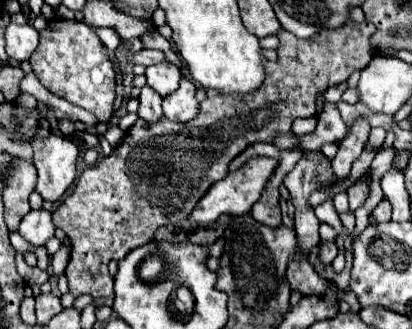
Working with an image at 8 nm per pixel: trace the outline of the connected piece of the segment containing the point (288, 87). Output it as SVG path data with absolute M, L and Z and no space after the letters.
M351 19L339 29L323 29L309 39L299 39L281 29L277 33L277 61L265 61L265 81L257 93L249 93L249 97L209 97L201 103L199 115L187 123L173 123L163 117L159 123L137 121L131 129L127 129L121 147L117 147L111 157L87 167L77 179L73 193L67 195L65 201L53 211L55 227L63 229L71 241L71 261L65 271L69 293L73 297L91 295L95 299L113 297L113 277L107 269L109 261L121 261L131 249L149 243L159 227L187 219L207 189L227 175L227 165L231 159L237 157L247 145L255 141L271 143L275 135L291 133L291 123L297 117L317 115L319 91L339 85L347 81L353 71L367 67L371 61L373 33L373 23L355 23Z

